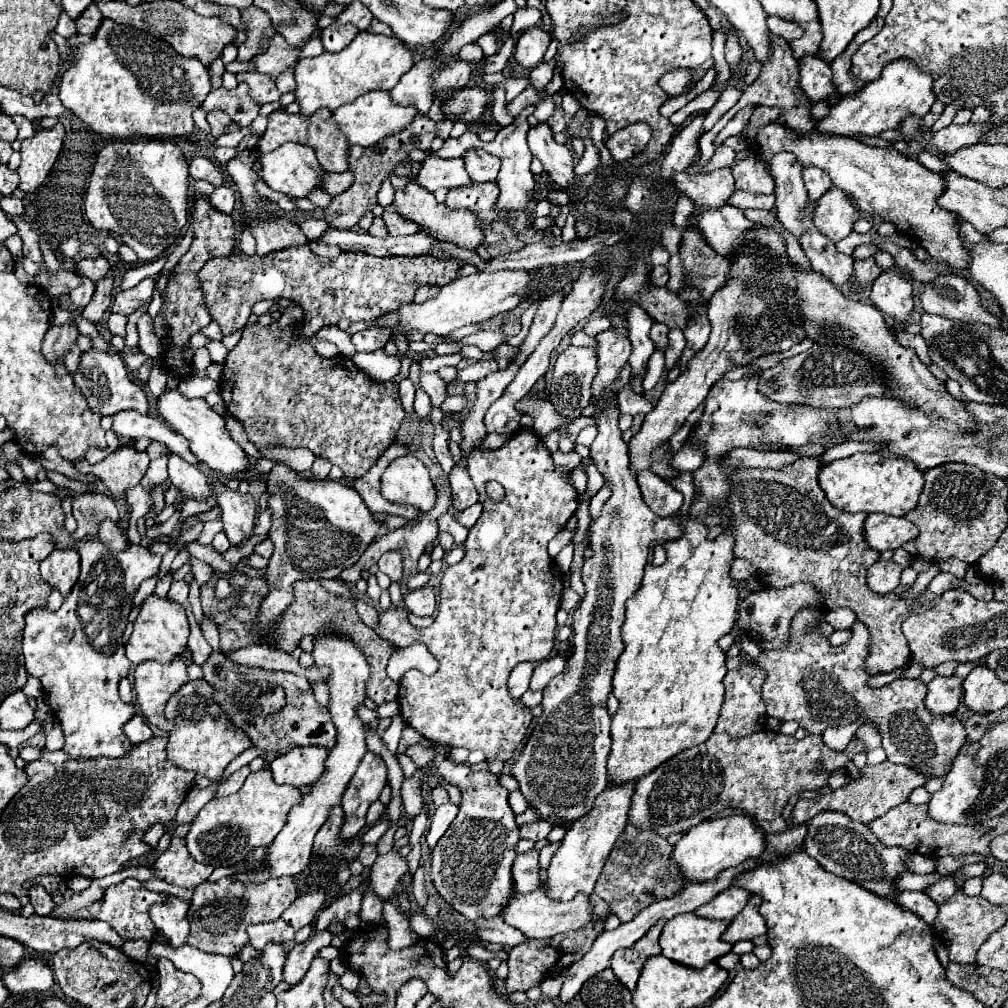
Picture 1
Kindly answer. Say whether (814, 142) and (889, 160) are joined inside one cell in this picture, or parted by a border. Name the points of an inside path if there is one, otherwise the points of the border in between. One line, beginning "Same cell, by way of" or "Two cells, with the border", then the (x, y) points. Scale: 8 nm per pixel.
Same cell, by way of (887, 161)

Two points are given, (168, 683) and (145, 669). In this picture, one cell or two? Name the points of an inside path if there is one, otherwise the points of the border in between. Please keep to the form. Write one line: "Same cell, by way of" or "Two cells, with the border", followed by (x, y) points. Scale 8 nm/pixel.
Same cell, by way of (156, 681)

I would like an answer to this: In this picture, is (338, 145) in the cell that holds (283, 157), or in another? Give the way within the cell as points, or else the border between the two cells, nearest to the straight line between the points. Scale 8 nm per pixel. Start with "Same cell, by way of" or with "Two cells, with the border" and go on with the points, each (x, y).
Two cells, with the border (259, 155), (269, 154), (288, 142), (300, 143), (315, 150), (317, 159), (326, 172)

